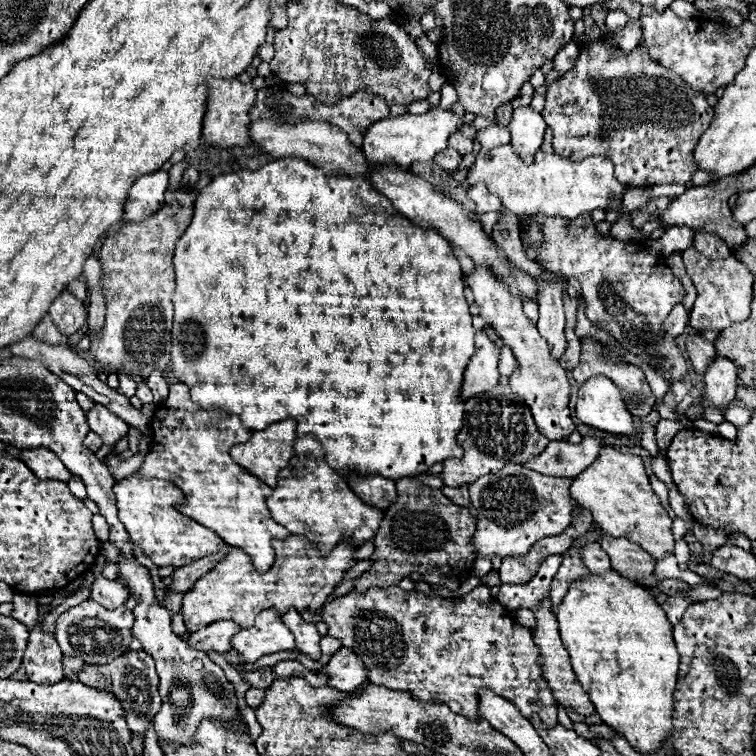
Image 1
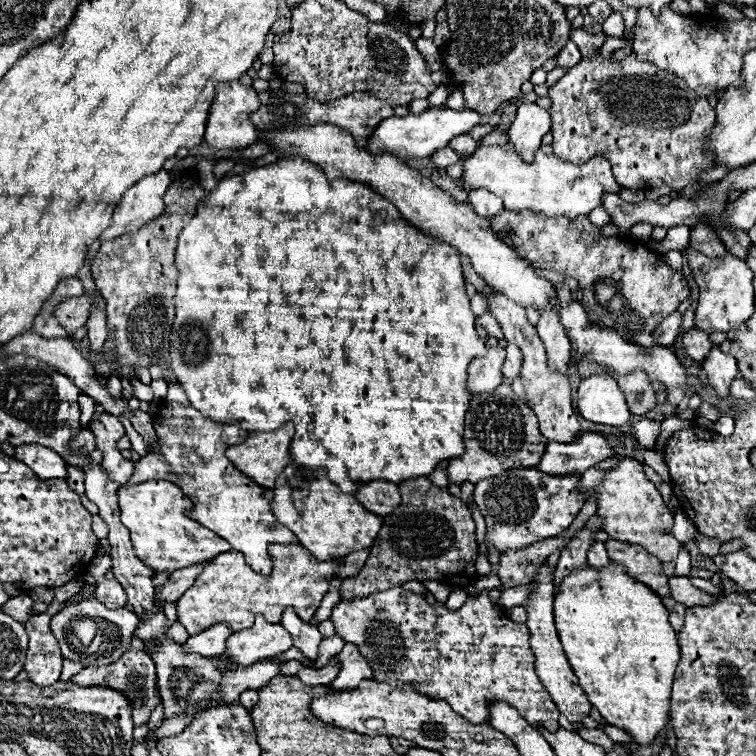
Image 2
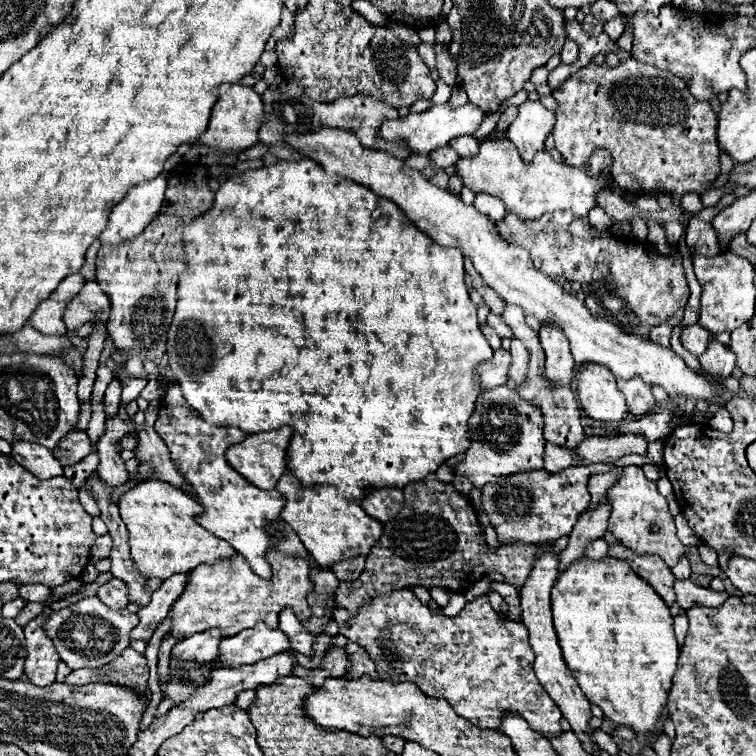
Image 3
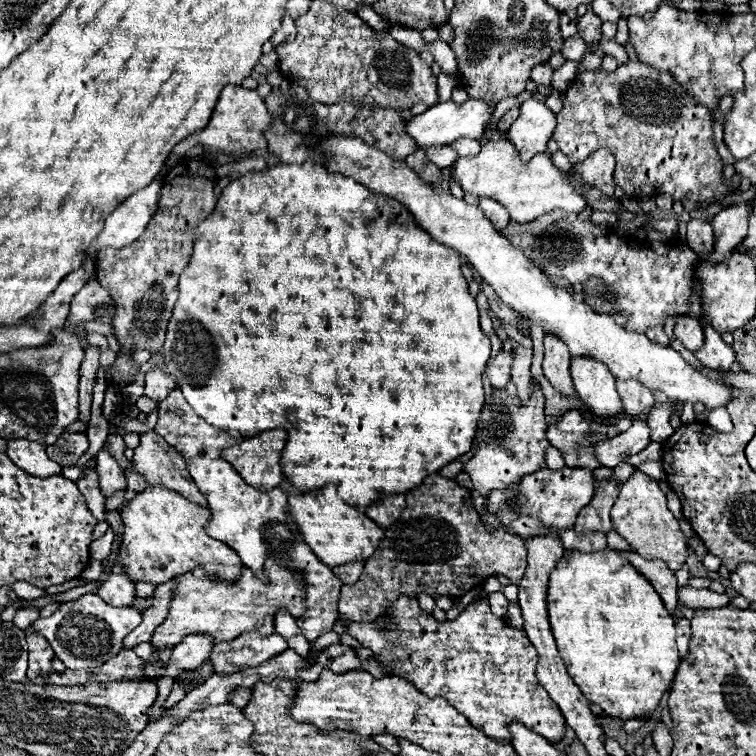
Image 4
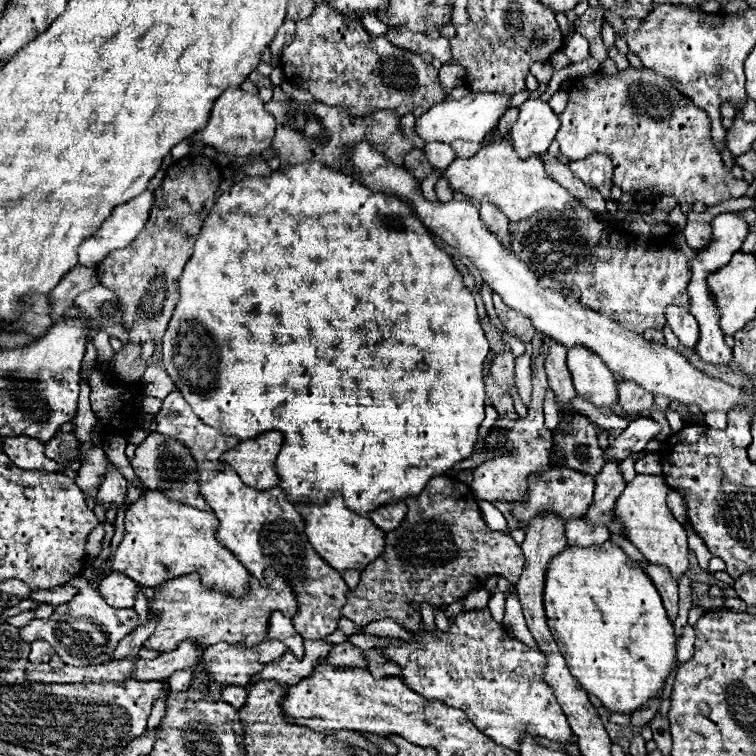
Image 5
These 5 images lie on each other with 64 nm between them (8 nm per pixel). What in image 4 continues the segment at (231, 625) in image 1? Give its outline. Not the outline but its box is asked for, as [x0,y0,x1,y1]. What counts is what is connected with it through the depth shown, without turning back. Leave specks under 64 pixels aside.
[144,634,214,678]

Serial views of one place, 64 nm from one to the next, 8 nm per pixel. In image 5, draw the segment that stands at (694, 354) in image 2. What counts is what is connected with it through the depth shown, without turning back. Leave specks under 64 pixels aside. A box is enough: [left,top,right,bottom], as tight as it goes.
[668,306,700,348]

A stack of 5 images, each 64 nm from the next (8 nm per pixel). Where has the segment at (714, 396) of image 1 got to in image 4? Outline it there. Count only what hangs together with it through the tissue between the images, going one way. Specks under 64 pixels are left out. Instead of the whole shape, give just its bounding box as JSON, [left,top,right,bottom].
[696,318,734,372]

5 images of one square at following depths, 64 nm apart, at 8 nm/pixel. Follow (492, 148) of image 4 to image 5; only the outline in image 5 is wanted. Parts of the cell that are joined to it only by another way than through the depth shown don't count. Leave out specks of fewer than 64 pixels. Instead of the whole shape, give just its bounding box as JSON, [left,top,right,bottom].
[442,140,580,222]

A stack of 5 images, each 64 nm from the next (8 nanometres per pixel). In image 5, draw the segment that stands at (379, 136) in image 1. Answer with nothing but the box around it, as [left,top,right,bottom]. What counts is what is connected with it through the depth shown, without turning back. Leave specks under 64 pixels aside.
[414,92,510,144]

